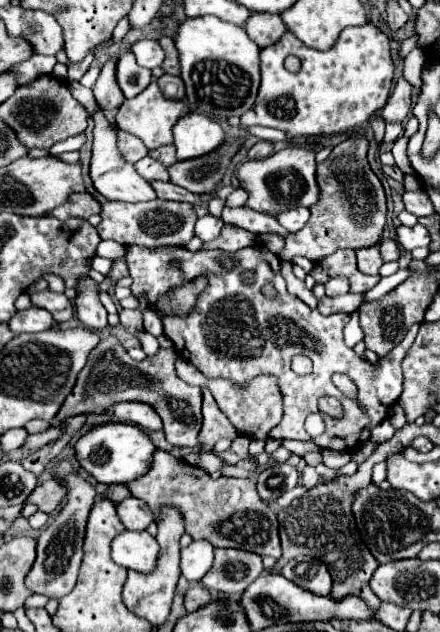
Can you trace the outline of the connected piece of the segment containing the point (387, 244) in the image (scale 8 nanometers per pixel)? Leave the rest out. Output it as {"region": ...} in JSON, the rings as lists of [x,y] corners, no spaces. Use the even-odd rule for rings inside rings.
{"region":[[[394,239],[382,241],[382,257],[384,257],[384,261],[396,261],[396,259],[400,259],[400,247],[396,245]]]}

